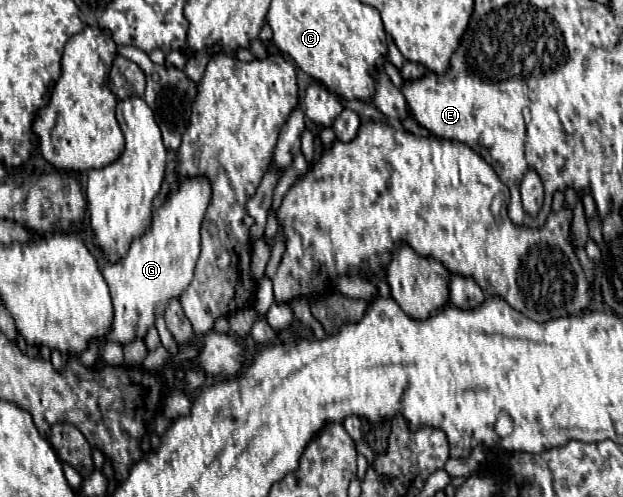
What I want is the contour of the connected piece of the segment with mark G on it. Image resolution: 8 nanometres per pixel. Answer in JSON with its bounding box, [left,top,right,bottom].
[79,177,211,367]

